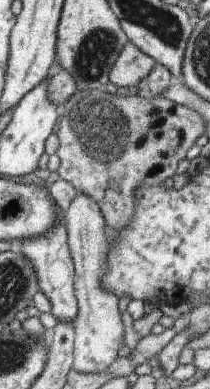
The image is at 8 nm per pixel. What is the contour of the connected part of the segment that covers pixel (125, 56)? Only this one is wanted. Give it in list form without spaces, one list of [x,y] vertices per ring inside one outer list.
[[[125,42],[108,74],[108,81],[121,89],[135,86],[151,72],[156,62],[132,42]]]

